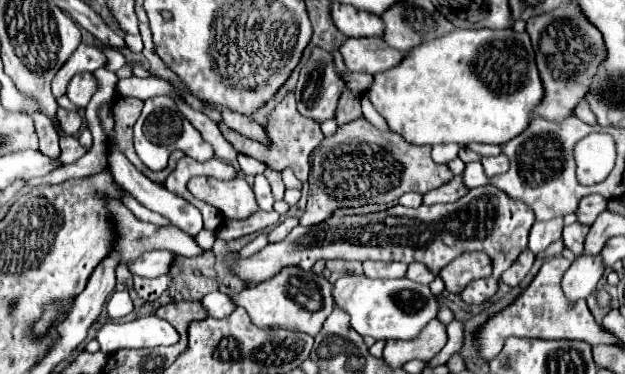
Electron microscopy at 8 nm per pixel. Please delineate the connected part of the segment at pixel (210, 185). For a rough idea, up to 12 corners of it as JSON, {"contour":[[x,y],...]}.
{"contour":[[200,175],[188,191],[226,219],[258,211],[242,177],[220,181]]}

